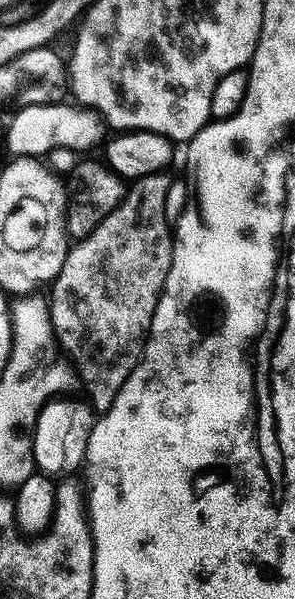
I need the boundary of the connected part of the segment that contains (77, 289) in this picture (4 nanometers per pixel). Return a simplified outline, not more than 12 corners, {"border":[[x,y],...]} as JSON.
{"border":[[145,175],[67,250],[55,332],[94,346],[106,411],[174,256],[171,176]]}

